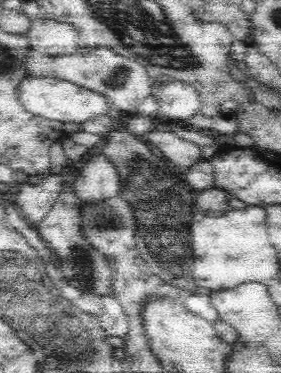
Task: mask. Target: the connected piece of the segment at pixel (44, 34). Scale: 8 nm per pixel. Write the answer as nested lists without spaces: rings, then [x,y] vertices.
[[[37,18],[31,21],[25,35],[30,48],[49,57],[70,56],[77,52],[78,31],[71,24]]]

